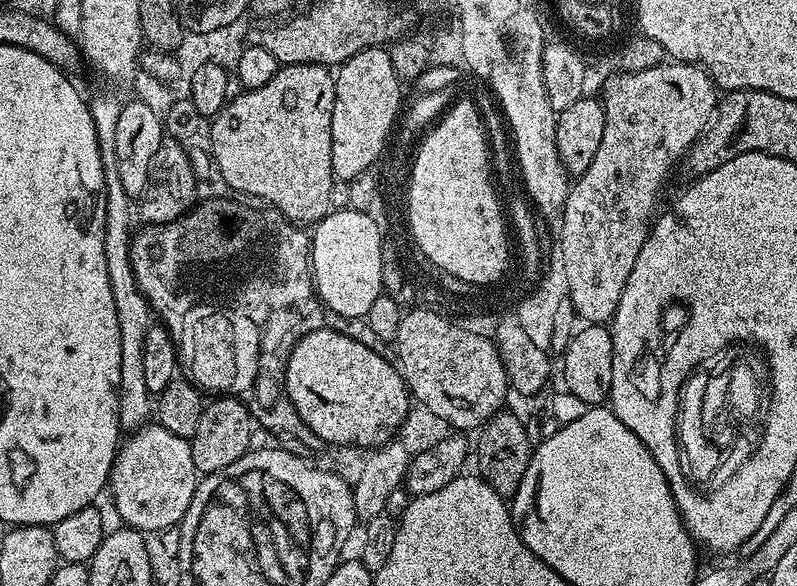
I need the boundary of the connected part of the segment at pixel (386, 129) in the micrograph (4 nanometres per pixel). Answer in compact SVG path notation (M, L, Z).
M367 48L339 65L334 72L336 93L332 115L332 175L337 181L358 178L385 155L402 112L402 81L394 74L388 48Z

